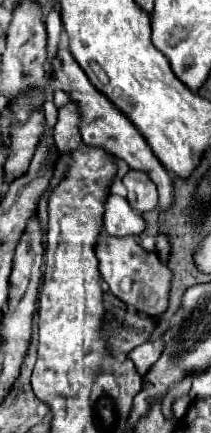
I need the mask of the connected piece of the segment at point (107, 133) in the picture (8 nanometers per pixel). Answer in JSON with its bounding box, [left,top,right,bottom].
[55,48,173,210]

